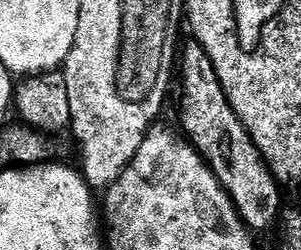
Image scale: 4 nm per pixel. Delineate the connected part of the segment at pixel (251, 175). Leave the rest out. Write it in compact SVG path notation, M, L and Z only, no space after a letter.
M196 40L188 42L183 51L180 50L177 61L179 71L181 67L180 130L209 164L213 176L221 182L221 188L228 193L233 207L250 232L265 231L272 223L274 226L283 209L282 188L265 164L255 141L251 141L247 129L239 121L235 109L231 109L206 51Z

